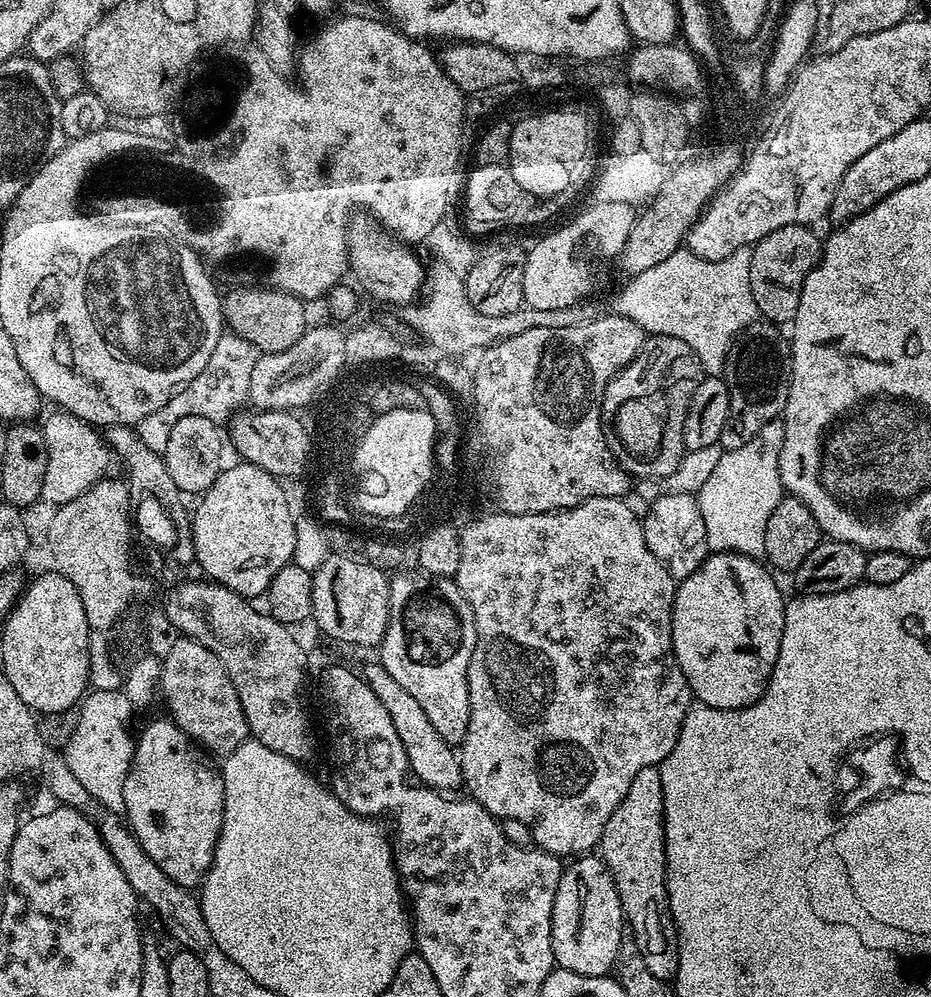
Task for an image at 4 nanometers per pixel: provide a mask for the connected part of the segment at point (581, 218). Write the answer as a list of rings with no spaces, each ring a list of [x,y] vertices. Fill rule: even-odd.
[[[615,202],[607,207],[595,208],[588,215],[576,212],[569,224],[554,229],[533,248],[529,247],[522,278],[524,304],[536,312],[560,312],[563,308],[574,307],[576,300],[587,301],[592,296],[596,271],[607,260],[615,261],[624,251],[634,223],[628,214],[630,209],[622,202]]]

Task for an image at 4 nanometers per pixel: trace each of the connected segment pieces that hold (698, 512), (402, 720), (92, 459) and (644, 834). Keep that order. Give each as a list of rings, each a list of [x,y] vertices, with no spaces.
[[[690,493],[666,494],[664,497],[658,497],[656,501],[649,503],[646,510],[648,510],[648,513],[643,513],[642,523],[646,546],[650,546],[650,554],[654,554],[654,558],[663,562],[670,570],[672,577],[678,582],[690,578],[690,574],[694,574],[697,564],[706,555],[704,545],[706,541],[706,522],[702,522],[702,510],[698,506],[695,495]]]
[[[372,662],[362,668],[362,675],[370,690],[374,690],[378,702],[386,706],[386,714],[390,714],[390,722],[394,722],[394,730],[398,738],[402,738],[402,750],[406,750],[411,775],[423,787],[433,788],[439,792],[457,791],[464,783],[457,749],[448,744],[446,738],[438,734],[438,730],[434,730],[430,718],[426,718],[426,713],[422,711],[421,704],[378,662]]]
[[[52,410],[42,420],[46,438],[46,478],[40,500],[59,506],[78,498],[109,475],[108,463],[114,460],[114,453],[108,447],[103,435],[82,418],[63,410]]]
[[[659,767],[638,770],[634,782],[630,782],[630,790],[626,790],[626,798],[622,798],[618,810],[610,814],[610,822],[606,822],[602,830],[598,855],[612,872],[627,927],[638,942],[638,950],[642,950],[642,958],[650,969],[650,974],[659,980],[671,981],[678,970],[678,938],[676,923],[668,905],[668,863],[664,853],[664,787]]]

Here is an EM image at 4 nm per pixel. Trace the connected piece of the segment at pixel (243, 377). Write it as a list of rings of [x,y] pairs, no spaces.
[[[225,332],[214,346],[210,361],[203,367],[202,372],[183,388],[177,389],[166,405],[139,421],[136,429],[142,442],[153,452],[163,455],[167,439],[170,438],[170,433],[179,419],[200,417],[209,418],[219,425],[227,423],[247,401],[252,371],[259,355],[260,351],[248,340],[236,333]]]

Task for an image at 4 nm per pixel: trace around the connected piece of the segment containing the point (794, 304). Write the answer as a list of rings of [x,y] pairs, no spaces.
[[[803,224],[782,226],[782,230],[766,234],[766,238],[759,240],[752,248],[747,271],[750,276],[750,290],[753,291],[759,315],[765,321],[784,326],[795,320],[802,286],[809,274],[816,269],[822,251],[821,237],[816,237],[812,231],[811,227]]]

